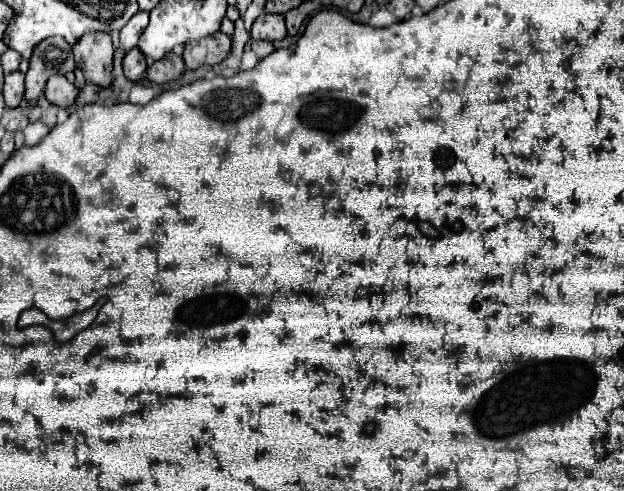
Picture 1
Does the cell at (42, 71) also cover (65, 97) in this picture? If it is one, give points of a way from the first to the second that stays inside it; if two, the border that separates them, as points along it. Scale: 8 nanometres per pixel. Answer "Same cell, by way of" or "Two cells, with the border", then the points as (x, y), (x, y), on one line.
Two cells, with the border (43, 100), (47, 82), (53, 76), (65, 75)

